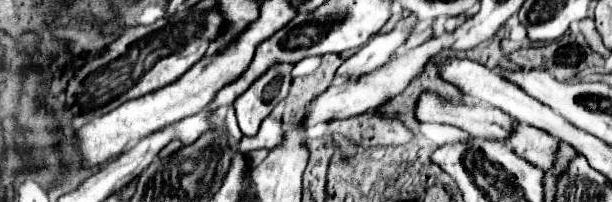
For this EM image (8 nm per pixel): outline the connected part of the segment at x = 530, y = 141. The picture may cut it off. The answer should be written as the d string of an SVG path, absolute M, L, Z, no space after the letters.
M521 125L515 127L509 143L521 159L527 159L541 171L549 171L553 167L555 153L559 149L559 141L553 135L537 127L521 127Z

